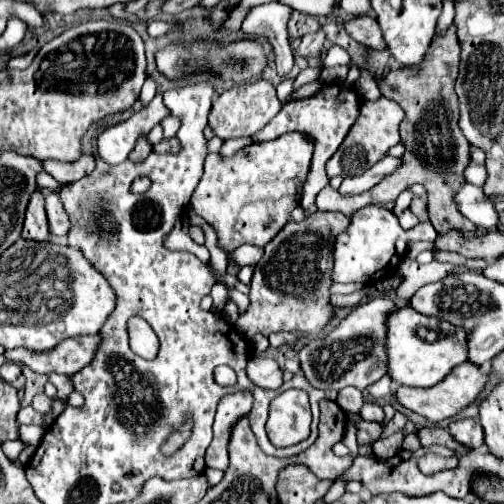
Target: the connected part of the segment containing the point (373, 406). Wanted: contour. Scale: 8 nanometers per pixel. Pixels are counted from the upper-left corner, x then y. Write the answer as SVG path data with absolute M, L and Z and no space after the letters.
M367 401L365 405L363 405L363 409L361 409L361 413L359 413L365 421L383 421L385 419L385 413L383 413L383 409L381 409L381 405L379 403L375 403L375 401Z

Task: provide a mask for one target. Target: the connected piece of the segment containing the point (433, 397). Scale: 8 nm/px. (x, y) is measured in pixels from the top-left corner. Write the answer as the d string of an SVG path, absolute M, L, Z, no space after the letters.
M461 363L459 367L455 367L451 371L451 375L447 375L441 383L437 383L435 387L431 389L415 389L415 387L399 387L395 389L395 395L397 399L411 411L427 417L429 421L433 423L441 423L445 419L451 419L455 417L461 409L469 407L477 397L479 393L485 389L487 385L487 375L479 369L479 365L475 363Z

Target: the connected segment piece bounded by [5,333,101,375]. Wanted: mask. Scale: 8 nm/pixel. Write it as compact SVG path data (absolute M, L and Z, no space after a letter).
M99 333L89 337L71 337L59 343L51 351L41 353L41 351L27 351L25 347L17 347L5 351L5 357L15 363L25 363L35 373L75 375L87 363L91 363L91 357L95 357L99 341L101 341Z

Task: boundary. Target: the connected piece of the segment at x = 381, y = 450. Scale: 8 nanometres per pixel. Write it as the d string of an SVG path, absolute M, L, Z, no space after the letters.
M397 433L397 435L391 435L391 437L385 437L385 439L379 439L373 443L373 453L381 459L387 459L387 457L393 457L399 449L401 449L401 441L403 441L403 435Z

